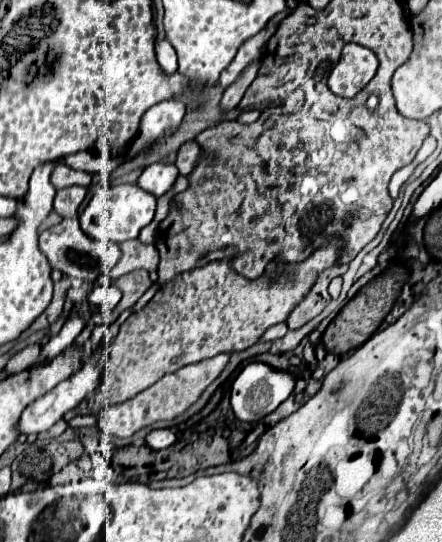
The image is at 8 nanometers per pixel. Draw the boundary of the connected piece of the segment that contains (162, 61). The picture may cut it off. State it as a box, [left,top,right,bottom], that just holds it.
[156,40,178,74]

